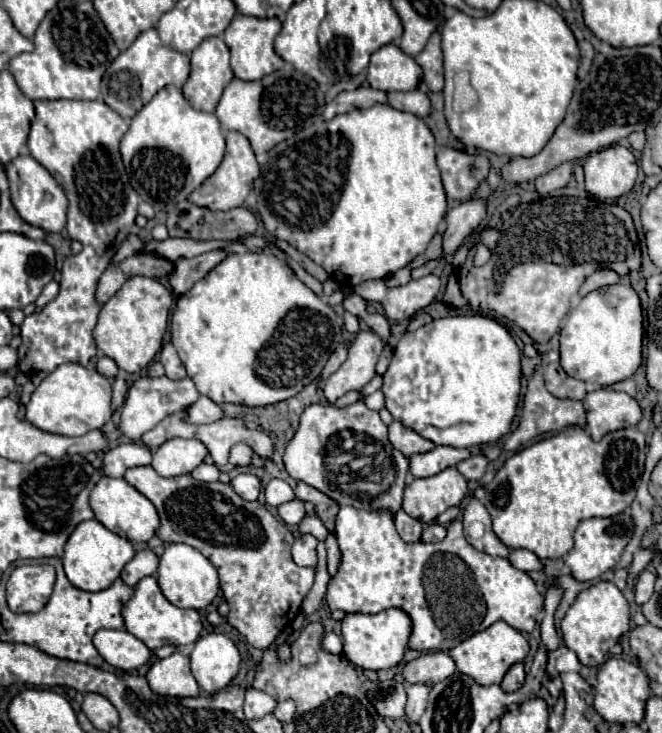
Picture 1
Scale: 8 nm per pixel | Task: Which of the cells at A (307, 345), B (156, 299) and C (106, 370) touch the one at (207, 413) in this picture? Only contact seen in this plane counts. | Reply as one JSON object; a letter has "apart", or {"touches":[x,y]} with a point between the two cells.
{"A":{"touches":[212,400]},"B":"apart","C":"apart"}

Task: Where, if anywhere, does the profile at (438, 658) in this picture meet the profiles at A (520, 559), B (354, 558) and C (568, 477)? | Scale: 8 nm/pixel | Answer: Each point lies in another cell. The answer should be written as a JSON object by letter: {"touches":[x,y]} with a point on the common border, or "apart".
{"A":"apart","B":{"touches":[435,651]},"C":"apart"}

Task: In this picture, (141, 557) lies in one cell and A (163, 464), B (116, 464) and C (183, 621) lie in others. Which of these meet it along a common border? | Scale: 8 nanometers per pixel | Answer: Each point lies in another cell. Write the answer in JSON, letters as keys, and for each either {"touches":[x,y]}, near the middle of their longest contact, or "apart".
{"A":"apart","B":"apart","C":{"touches":[144,577]}}

